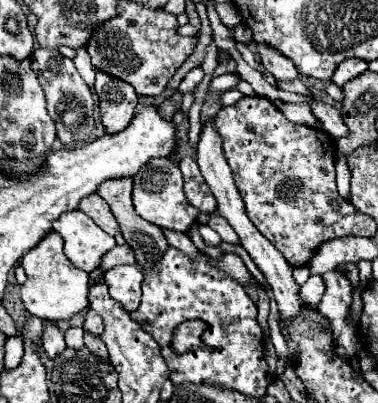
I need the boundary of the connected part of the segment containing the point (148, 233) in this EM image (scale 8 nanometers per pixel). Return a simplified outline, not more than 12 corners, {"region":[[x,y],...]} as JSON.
{"region":[[108,179],[96,193],[110,205],[140,269],[160,261],[168,241],[132,205],[132,179]]}

